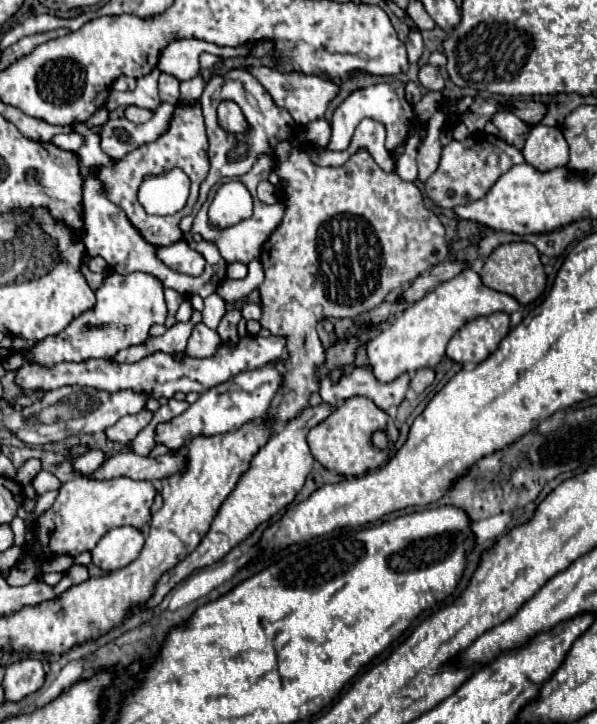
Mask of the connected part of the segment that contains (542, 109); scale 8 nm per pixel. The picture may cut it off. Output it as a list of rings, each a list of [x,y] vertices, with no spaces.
[[[520,99],[520,101],[514,101],[512,103],[512,111],[514,115],[518,115],[524,123],[532,125],[532,123],[538,123],[544,113],[546,113],[546,105],[542,101],[534,101],[534,99]]]

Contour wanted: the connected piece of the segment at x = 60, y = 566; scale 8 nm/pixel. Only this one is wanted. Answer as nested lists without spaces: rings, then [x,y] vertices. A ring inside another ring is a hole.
[[[68,555],[56,557],[52,561],[46,561],[46,565],[42,567],[42,571],[60,571],[60,573],[64,573],[64,571],[68,571],[72,567],[72,563],[74,563],[74,559],[68,557]]]

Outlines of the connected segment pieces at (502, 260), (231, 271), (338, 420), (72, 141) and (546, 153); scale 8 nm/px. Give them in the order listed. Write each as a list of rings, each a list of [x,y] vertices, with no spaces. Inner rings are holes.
[[[506,243],[496,247],[490,257],[484,261],[484,267],[480,271],[482,283],[494,291],[506,293],[514,297],[520,305],[534,303],[546,289],[546,273],[540,261],[540,255],[532,243]]]
[[[234,261],[228,265],[228,279],[244,279],[248,275],[248,265]]]
[[[352,397],[352,399],[344,401],[324,423],[316,425],[308,433],[310,453],[328,471],[336,471],[336,473],[346,475],[346,477],[350,477],[350,475],[352,477],[366,475],[366,473],[382,467],[390,459],[390,455],[392,455],[396,433],[390,431],[388,425],[390,425],[390,417],[380,407],[376,407],[370,399],[366,399],[366,397]],[[376,429],[384,429],[392,437],[390,439],[390,447],[384,449],[384,451],[372,445],[372,433]]]
[[[68,133],[68,135],[56,135],[52,139],[52,143],[60,149],[66,149],[66,151],[78,151],[78,147],[82,145],[82,137],[78,133]]]
[[[534,125],[522,147],[522,153],[526,163],[540,173],[564,167],[568,163],[568,145],[560,127]]]

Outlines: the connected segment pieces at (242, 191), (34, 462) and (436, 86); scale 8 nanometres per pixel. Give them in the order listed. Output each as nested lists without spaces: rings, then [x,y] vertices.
[[[238,179],[222,183],[209,207],[210,223],[220,223],[216,226],[226,228],[250,215],[252,215],[252,195],[248,193],[246,185]]]
[[[28,459],[16,473],[16,481],[20,485],[28,485],[32,483],[32,479],[36,477],[36,473],[42,469],[42,461],[40,459]]]
[[[422,65],[418,77],[420,77],[420,83],[430,91],[442,91],[444,89],[444,79],[440,75],[440,69],[434,65]]]

